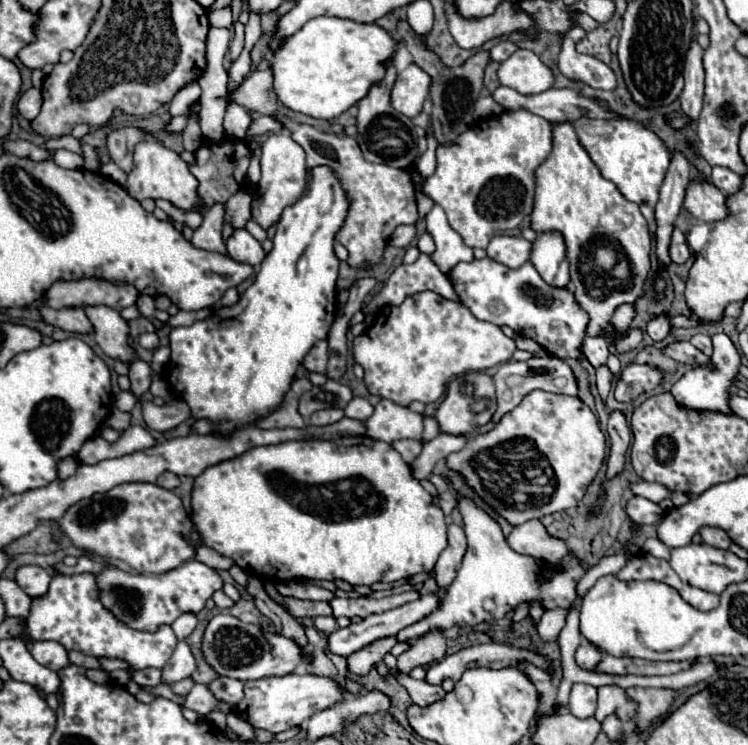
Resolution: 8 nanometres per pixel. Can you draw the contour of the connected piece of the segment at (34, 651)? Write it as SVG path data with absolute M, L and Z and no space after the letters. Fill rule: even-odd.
M23 635L25 643L27 643L27 649L29 653L33 655L33 659L53 671L59 671L63 669L65 665L69 665L69 659L67 659L67 651L61 643L57 641L33 641L31 637Z

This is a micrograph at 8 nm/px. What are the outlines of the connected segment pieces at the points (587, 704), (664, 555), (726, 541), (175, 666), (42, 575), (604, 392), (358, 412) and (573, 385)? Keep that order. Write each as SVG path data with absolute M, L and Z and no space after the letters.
M575 683L569 697L569 711L577 719L587 719L593 717L595 707L597 707L597 689L593 685Z
M647 539L643 543L643 551L653 557L659 557L659 559L669 559L669 547L665 543L661 543L659 539Z
M701 527L699 533L703 537L703 543L707 543L707 545L721 547L721 549L727 549L731 545L729 535L723 529L719 529L719 527Z
M179 641L171 659L163 667L163 681L167 683L177 683L185 677L191 677L191 673L197 669L195 657L191 653L191 647L185 641Z
M27 565L27 567L17 569L15 581L31 599L37 599L37 597L47 595L47 587L51 583L51 573L45 571L43 567Z
M603 365L603 367L599 367L599 369L597 369L597 389L599 389L601 399L605 399L605 397L611 393L613 379L615 379L615 375L609 371L609 367L607 367L607 365Z
M355 397L347 407L345 407L345 417L349 419L357 419L357 421L367 421L371 417L371 403L367 399L361 399L361 397Z
M553 355L531 357L531 359L527 359L527 361L507 361L507 363L501 363L501 365L499 365L499 371L497 371L495 377L493 377L493 381L495 381L497 399L499 399L497 411L495 411L491 423L485 423L483 427L475 429L473 435L483 435L483 433L491 431L491 429L501 421L503 415L507 415L509 411L513 411L513 409L523 401L523 397L529 395L529 393L535 391L535 389L541 389L541 391L547 391L547 393L559 393L559 395L573 395L573 397L579 397L579 385L577 385L577 379L575 379L573 369L571 369L565 361L561 361L561 359L553 357Z

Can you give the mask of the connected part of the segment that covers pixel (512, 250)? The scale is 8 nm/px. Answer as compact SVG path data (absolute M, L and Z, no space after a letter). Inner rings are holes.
M497 235L491 239L487 247L487 255L507 267L519 267L525 261L529 261L531 243L523 237L511 237L511 235Z

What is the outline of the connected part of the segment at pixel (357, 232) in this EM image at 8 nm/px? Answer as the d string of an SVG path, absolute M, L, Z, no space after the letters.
M277 115L277 119L291 131L291 137L305 149L307 153L307 169L313 165L329 165L341 179L341 185L349 193L351 209L347 219L337 233L337 241L349 251L349 265L363 267L367 263L377 263L383 257L383 249L389 241L389 235L399 225L415 225L419 221L419 211L415 203L415 187L409 171L395 169L379 163L367 163L355 139L339 137L333 133L325 133L313 125L295 123L285 115Z

